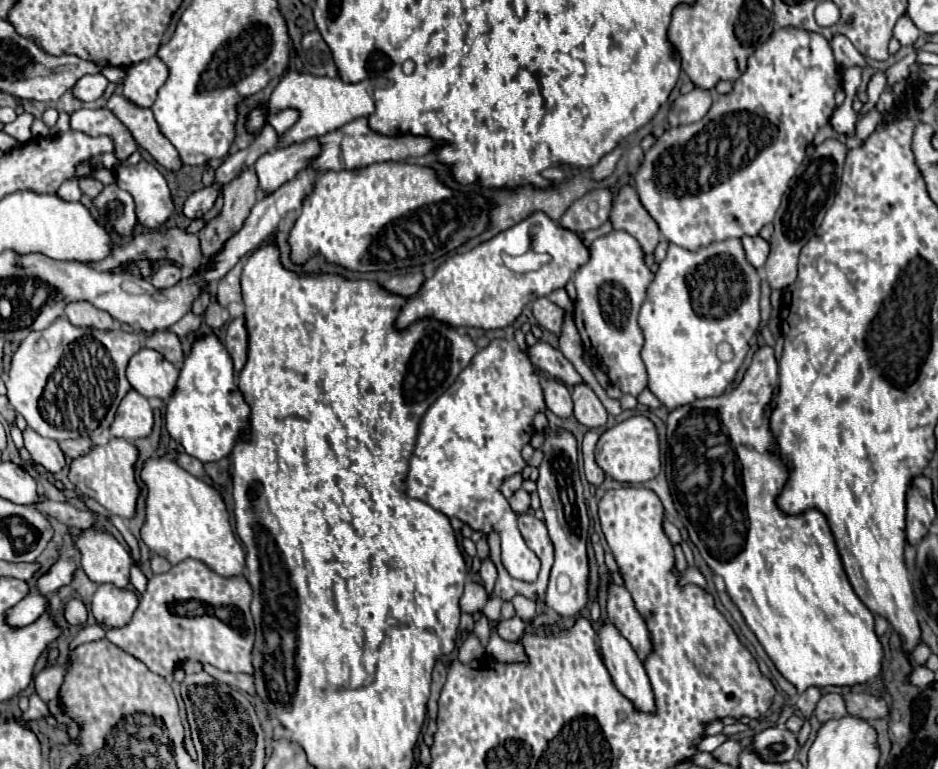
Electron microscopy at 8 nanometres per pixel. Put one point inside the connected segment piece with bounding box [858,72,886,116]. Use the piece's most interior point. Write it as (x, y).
(877, 85)

